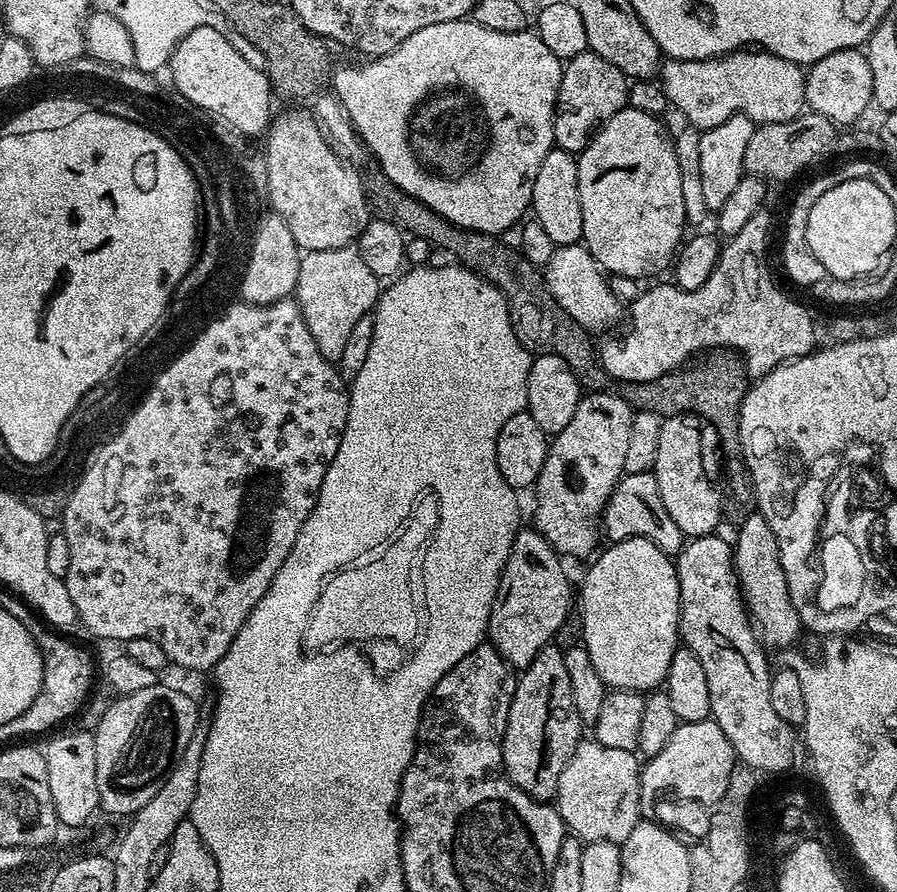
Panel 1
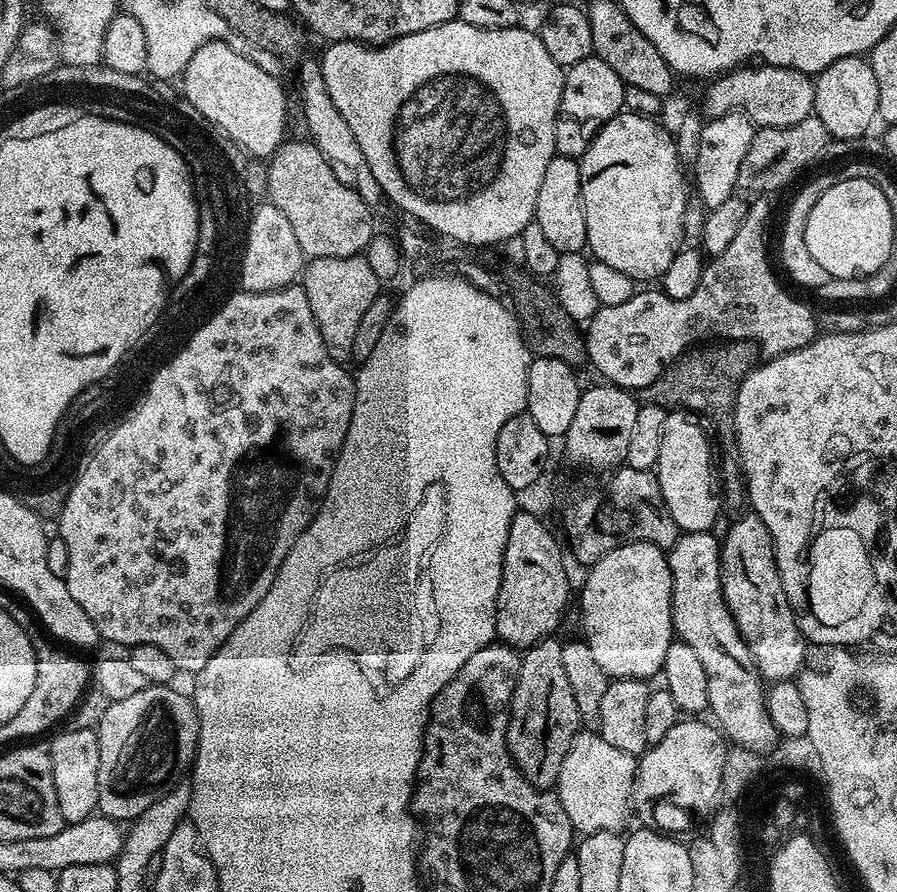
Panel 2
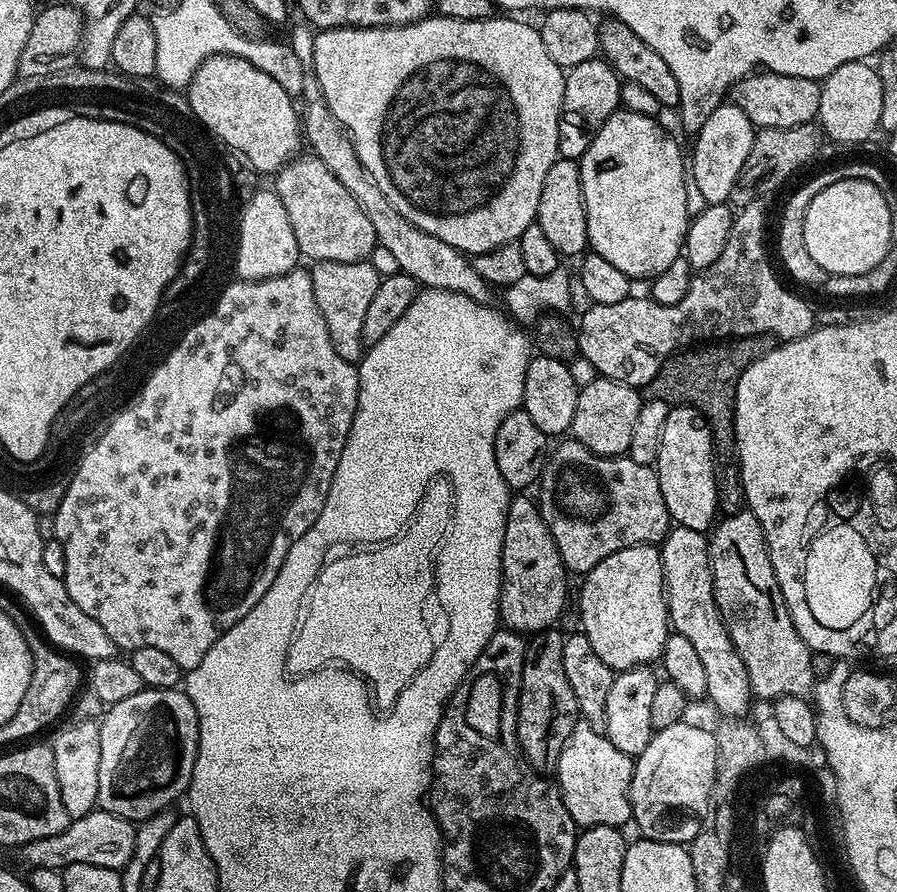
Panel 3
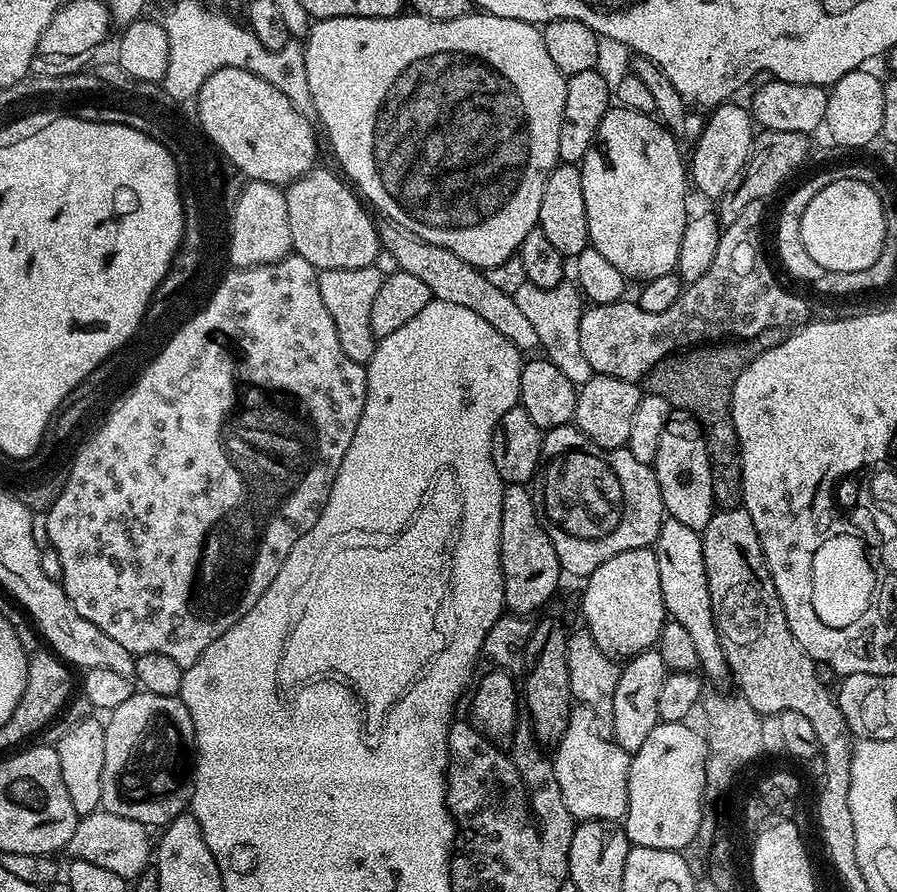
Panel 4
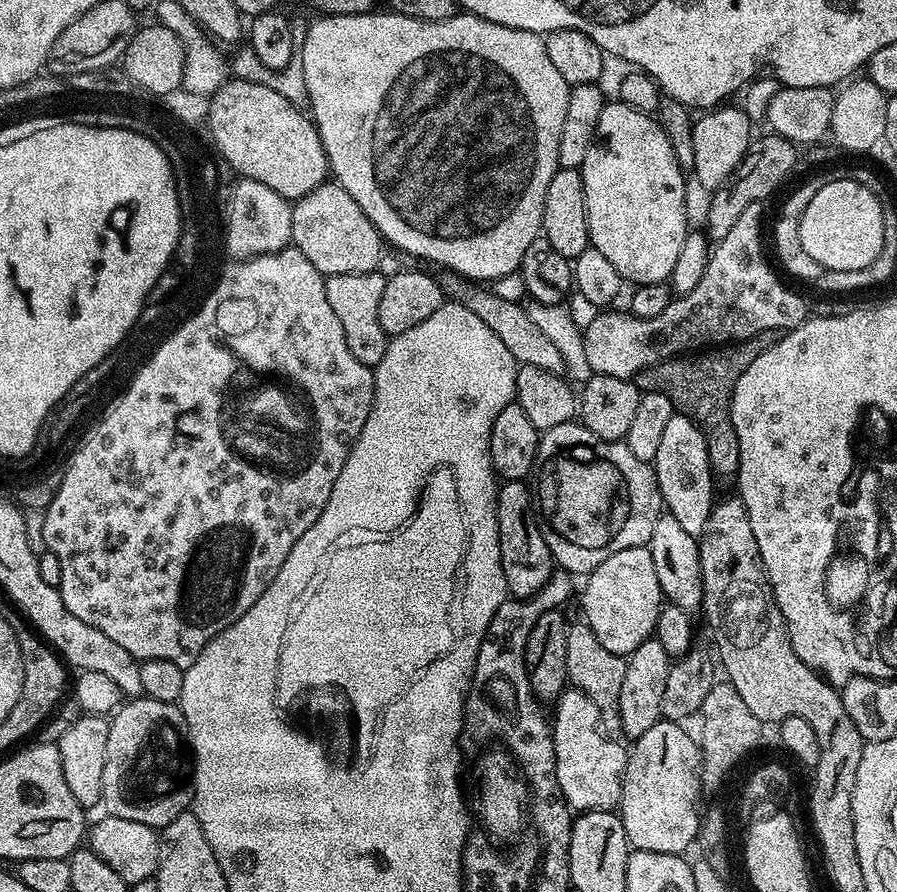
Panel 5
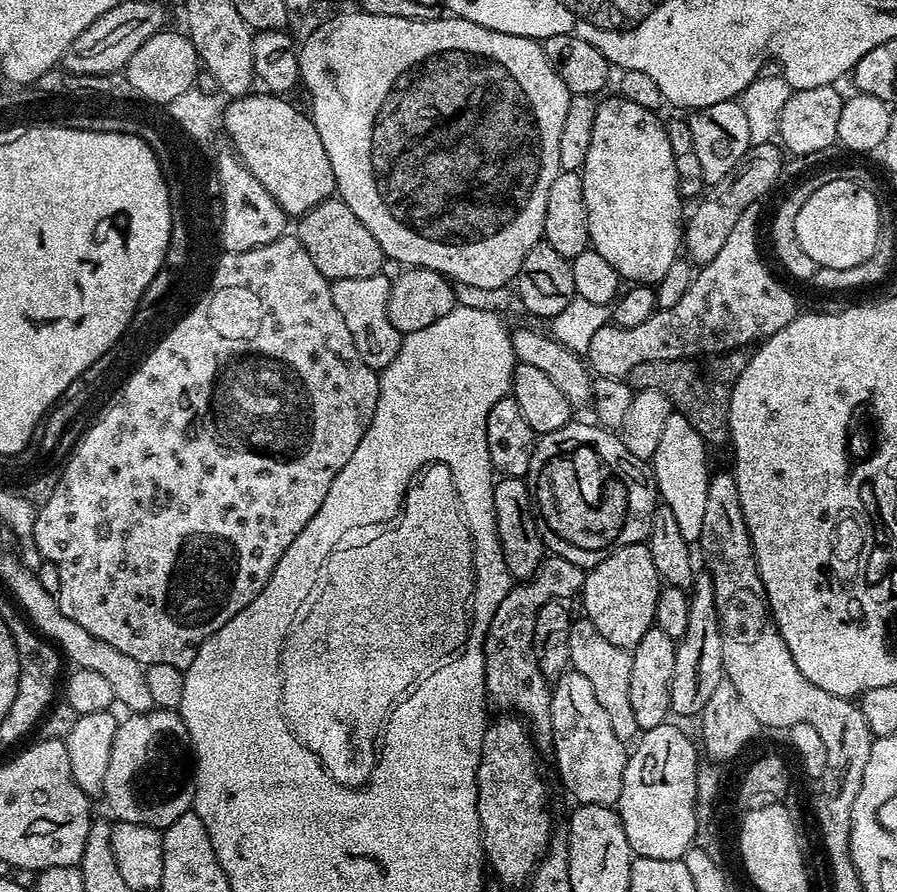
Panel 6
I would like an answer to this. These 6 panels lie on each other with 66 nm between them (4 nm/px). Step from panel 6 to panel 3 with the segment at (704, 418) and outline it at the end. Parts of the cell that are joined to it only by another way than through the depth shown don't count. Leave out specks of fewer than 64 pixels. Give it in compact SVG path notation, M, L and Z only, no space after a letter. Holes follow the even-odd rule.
M762 332L758 336L737 339L736 345L728 343L732 342L712 342L707 346L693 347L683 355L669 356L658 370L656 377L646 385L647 395L651 399L661 400L670 406L685 404L697 408L708 419L708 428L712 431L712 446L718 465L718 508L724 514L741 511L745 503L744 487L740 485L740 470L736 455L738 382L744 371L755 360L762 358L773 348L774 338L769 332Z

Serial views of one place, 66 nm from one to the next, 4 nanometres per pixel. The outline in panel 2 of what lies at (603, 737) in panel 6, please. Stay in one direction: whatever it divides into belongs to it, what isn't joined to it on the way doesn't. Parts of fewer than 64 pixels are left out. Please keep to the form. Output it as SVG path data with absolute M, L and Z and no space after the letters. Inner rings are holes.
M581 730L562 762L560 776L554 791L577 833L618 832L629 827L628 819L634 816L634 789L636 786L637 757L626 754L606 742L599 732Z

